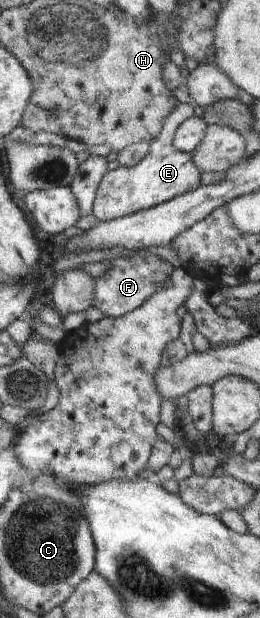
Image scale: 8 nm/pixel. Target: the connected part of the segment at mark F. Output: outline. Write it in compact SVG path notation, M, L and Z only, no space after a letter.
M151 250L134 251L131 258L116 258L111 260L110 264L111 268L95 279L97 288L95 307L98 308L105 317L113 318L127 316L130 312L141 308L159 288L166 286L169 279L173 279L174 270L176 269L171 262L164 260L161 256L157 256L157 254L151 252Z

